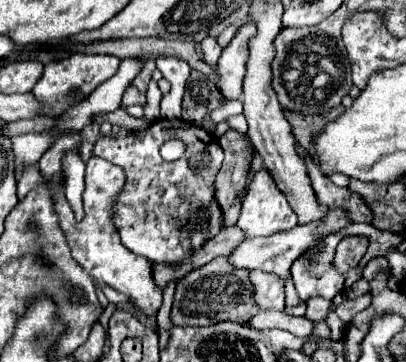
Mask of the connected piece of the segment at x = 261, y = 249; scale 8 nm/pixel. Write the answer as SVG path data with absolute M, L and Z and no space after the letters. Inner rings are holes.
M326 212L326 216L322 220L314 220L308 224L298 224L288 232L274 232L272 236L262 236L262 238L250 238L244 240L228 258L232 266L236 268L248 268L248 270L262 270L262 272L274 272L276 276L280 276L284 280L284 288L286 288L286 306L288 308L296 308L296 304L300 302L300 298L296 296L292 278L288 274L290 264L302 254L306 252L314 242L326 238L328 234L334 234L338 230L344 230L346 226L350 226L352 222L348 220L348 216L344 216L344 212Z

